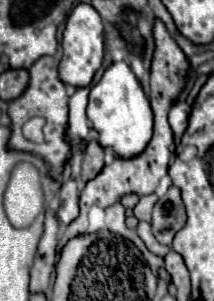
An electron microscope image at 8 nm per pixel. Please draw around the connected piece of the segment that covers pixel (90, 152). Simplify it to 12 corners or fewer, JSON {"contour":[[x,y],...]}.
{"contour":[[92,138],[84,150],[80,184],[104,166],[104,148]]}

